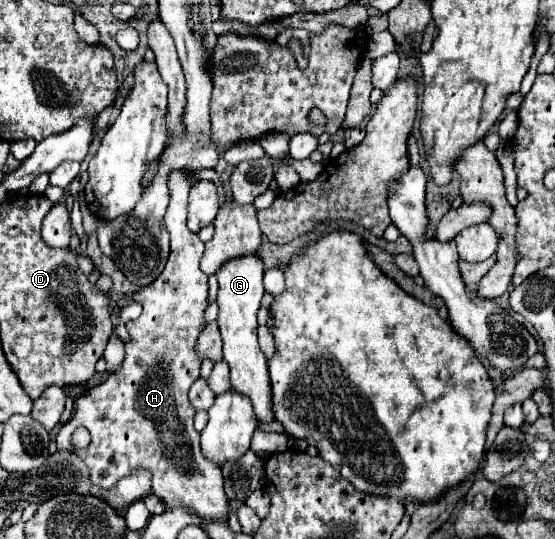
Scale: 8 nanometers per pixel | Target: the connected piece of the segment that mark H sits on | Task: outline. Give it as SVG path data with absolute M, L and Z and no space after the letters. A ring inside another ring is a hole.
M173 171L169 177L171 203L165 213L165 225L171 235L171 255L163 273L141 291L133 293L129 299L141 303L143 313L127 321L129 341L125 341L125 359L121 367L107 375L107 379L75 401L73 417L61 427L57 435L59 449L75 451L89 467L91 483L97 483L105 489L113 487L121 477L129 475L133 469L147 469L153 475L153 493L163 501L165 509L191 507L201 517L227 519L227 495L223 491L221 467L205 459L199 445L199 433L193 427L195 409L189 403L189 387L199 379L201 357L195 353L197 339L205 327L205 309L207 309L207 275L199 269L203 257L203 241L187 229L187 195L191 187L191 175L183 171ZM77 427L85 427L91 435L87 449L77 449L71 441Z

